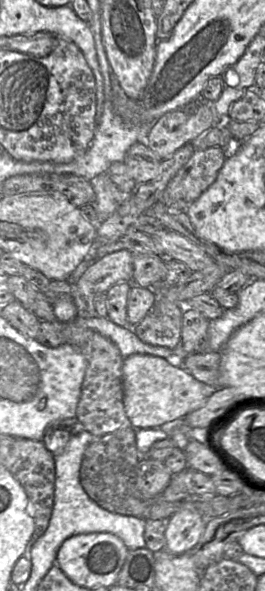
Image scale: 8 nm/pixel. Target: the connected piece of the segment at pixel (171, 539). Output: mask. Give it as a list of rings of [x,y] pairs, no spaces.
[[[175,512],[165,530],[165,549],[173,555],[191,551],[200,541],[205,525],[206,520],[198,512]]]

